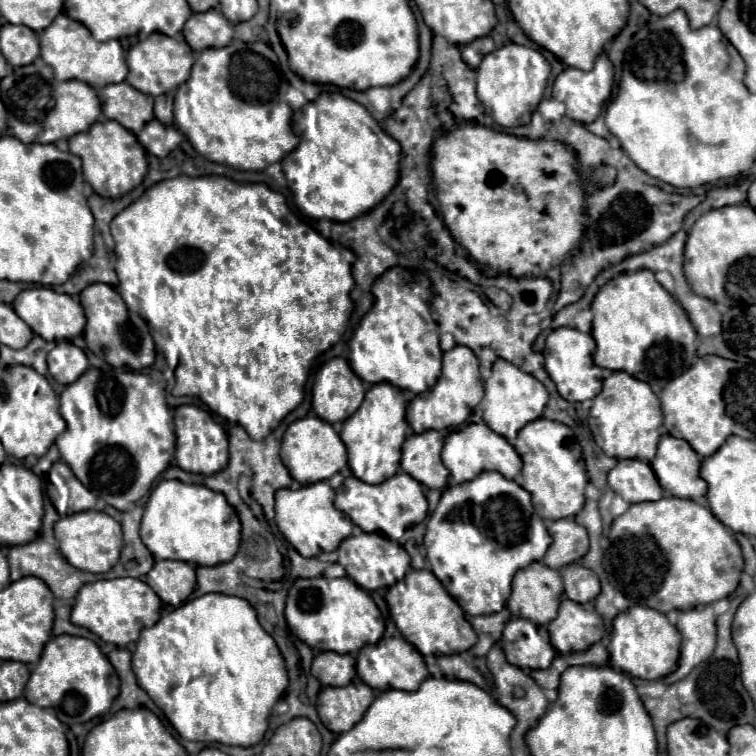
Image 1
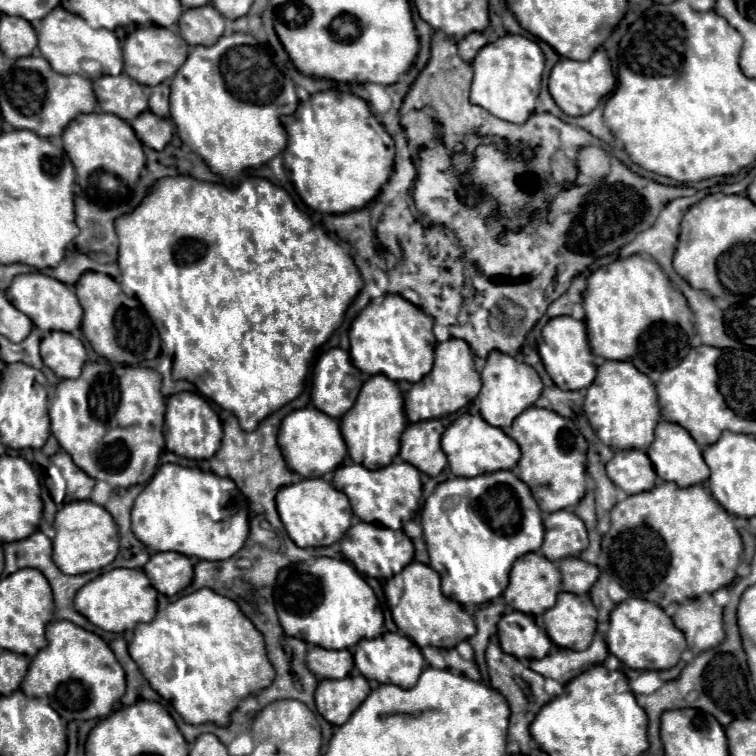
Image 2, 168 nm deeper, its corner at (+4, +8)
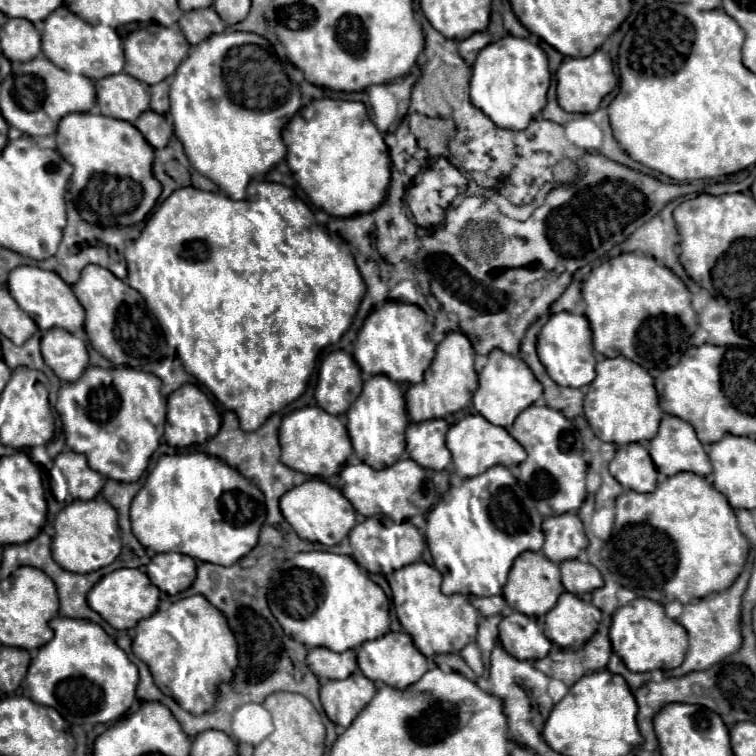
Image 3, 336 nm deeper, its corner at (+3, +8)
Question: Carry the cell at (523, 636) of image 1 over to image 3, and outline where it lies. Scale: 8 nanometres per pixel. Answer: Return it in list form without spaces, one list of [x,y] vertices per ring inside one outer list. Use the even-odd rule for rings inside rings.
[[[513,612],[501,620],[499,640],[519,660],[545,658],[551,648],[551,642],[545,638],[543,620],[521,612]]]

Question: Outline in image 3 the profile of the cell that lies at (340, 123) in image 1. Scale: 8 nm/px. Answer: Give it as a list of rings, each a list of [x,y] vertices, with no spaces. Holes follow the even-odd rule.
[[[321,98],[303,107],[297,116],[283,128],[283,142],[287,146],[287,164],[300,188],[305,190],[311,204],[325,210],[335,218],[349,218],[375,210],[387,194],[391,178],[391,158],[383,134],[369,119],[366,107],[361,102]]]

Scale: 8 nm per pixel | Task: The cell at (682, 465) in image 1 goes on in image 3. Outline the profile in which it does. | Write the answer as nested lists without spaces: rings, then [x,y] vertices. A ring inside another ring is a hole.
[[[665,414],[657,436],[649,442],[649,454],[659,472],[673,476],[691,470],[699,476],[711,472],[711,464],[693,426],[677,416]]]

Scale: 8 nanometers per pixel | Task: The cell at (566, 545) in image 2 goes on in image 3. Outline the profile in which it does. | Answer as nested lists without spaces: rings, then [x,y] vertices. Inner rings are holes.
[[[567,512],[565,516],[545,518],[543,534],[545,534],[543,554],[555,564],[577,558],[581,550],[587,548],[587,536],[575,512]]]

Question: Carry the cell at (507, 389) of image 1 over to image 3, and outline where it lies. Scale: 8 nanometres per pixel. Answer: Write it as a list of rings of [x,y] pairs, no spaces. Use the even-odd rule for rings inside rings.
[[[493,350],[489,354],[489,362],[479,372],[479,388],[473,396],[473,406],[491,424],[507,428],[513,424],[517,414],[525,410],[527,406],[531,406],[533,402],[537,402],[541,394],[543,394],[541,382],[533,376],[531,368],[523,360],[513,358],[511,354],[505,354],[503,350]]]

